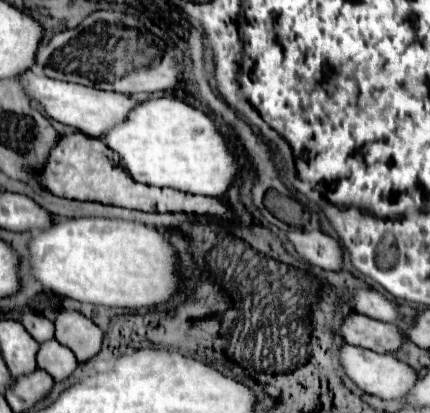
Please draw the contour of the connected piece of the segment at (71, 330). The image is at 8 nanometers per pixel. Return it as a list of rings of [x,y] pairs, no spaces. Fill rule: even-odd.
[[[60,310],[56,320],[56,340],[64,346],[68,346],[78,362],[84,362],[92,358],[102,344],[104,332],[84,314],[78,314],[74,310]]]

